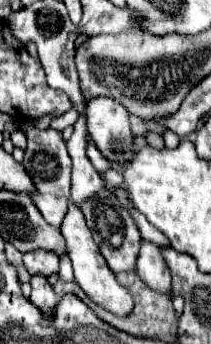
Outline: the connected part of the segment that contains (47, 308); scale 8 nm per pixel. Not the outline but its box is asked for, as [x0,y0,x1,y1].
[30,276,58,312]

